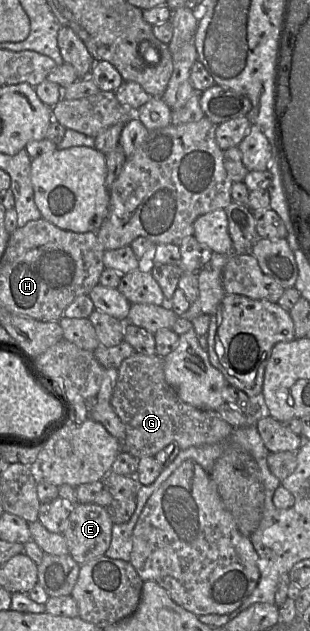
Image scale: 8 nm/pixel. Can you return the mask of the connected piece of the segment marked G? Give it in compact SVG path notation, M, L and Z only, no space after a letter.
M135 353L122 361L117 369L117 381L111 397L111 407L125 425L126 437L122 442L122 450L135 458L154 456L172 442L176 443L180 450L228 442L234 429L222 419L218 411L199 409L182 401L165 380L164 357L156 354L147 356Z

